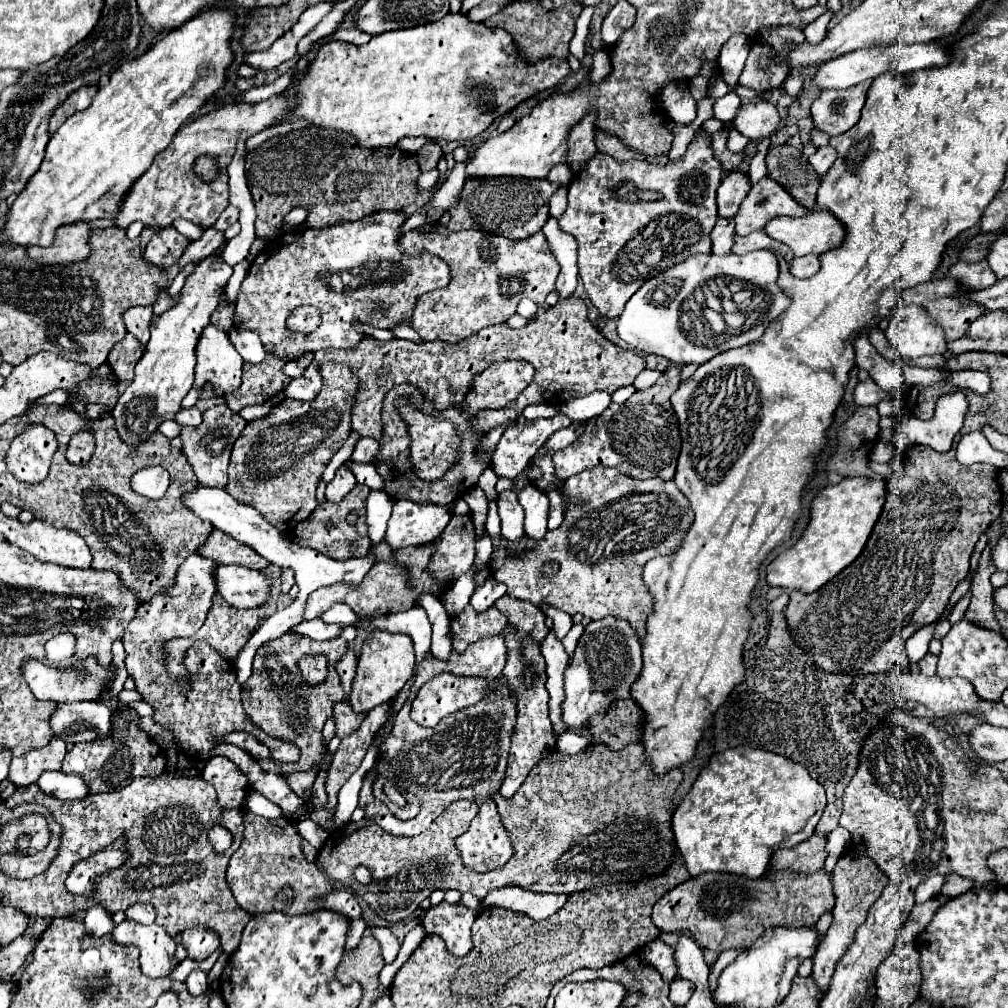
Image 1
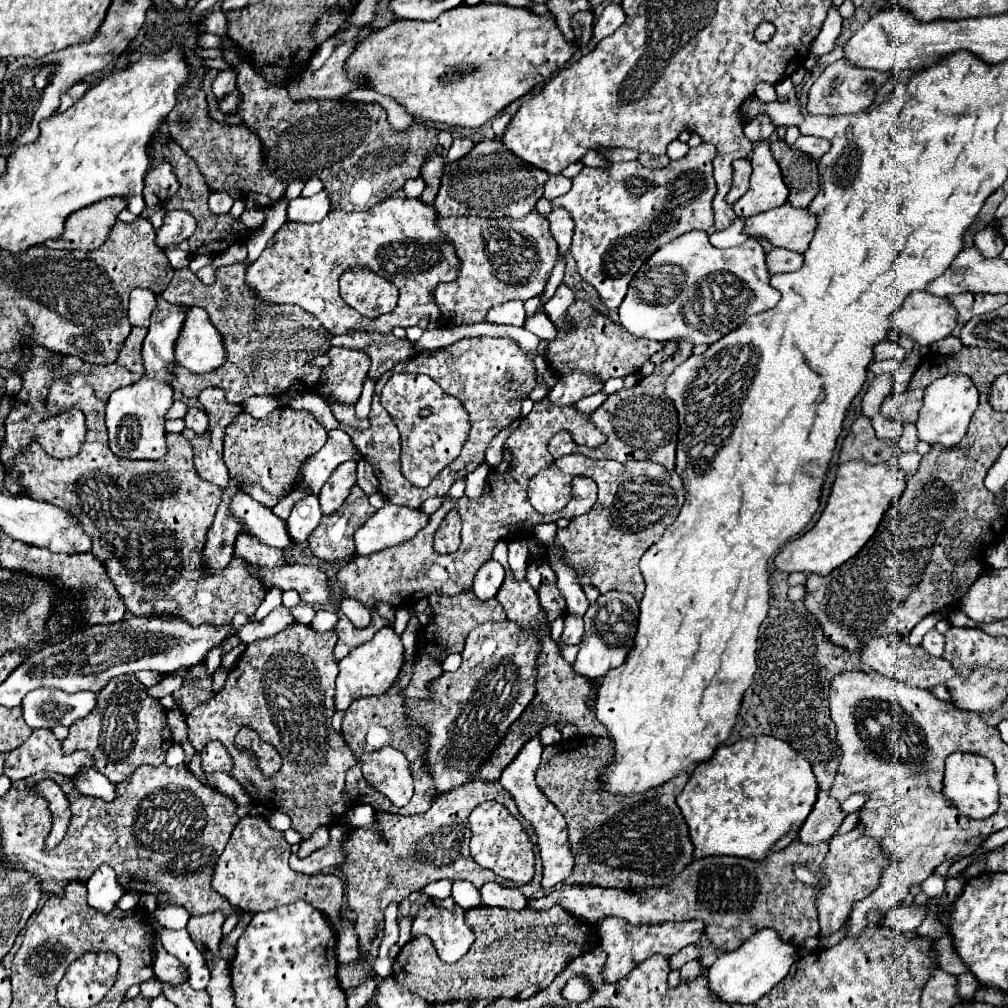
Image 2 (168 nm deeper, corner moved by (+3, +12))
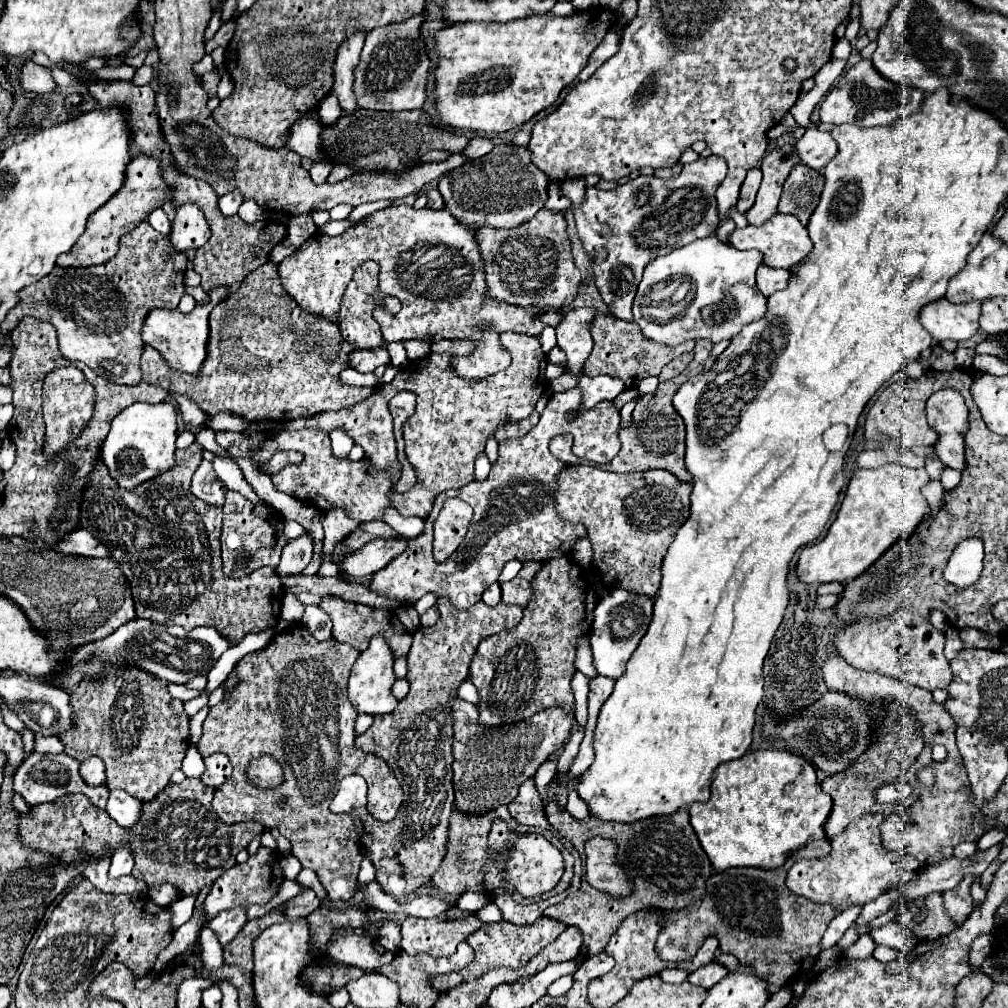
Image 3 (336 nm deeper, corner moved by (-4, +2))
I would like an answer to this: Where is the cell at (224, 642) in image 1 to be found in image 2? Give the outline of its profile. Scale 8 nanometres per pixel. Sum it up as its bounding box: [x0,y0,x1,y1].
[3,375,265,627]

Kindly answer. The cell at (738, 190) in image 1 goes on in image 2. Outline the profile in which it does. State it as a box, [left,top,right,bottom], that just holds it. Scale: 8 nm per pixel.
[727,159,751,205]

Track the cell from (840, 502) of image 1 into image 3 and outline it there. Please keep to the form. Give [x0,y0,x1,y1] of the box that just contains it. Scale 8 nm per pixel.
[798,463,932,585]

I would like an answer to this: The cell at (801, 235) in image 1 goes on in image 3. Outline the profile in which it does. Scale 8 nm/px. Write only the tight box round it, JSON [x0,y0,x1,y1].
[728,213,812,269]

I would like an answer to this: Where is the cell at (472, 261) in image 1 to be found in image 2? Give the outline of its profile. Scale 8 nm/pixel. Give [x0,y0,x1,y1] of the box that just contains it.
[431,211,557,327]

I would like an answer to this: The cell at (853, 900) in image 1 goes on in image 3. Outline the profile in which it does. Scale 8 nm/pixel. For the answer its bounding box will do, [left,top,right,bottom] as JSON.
[786,813,918,909]

